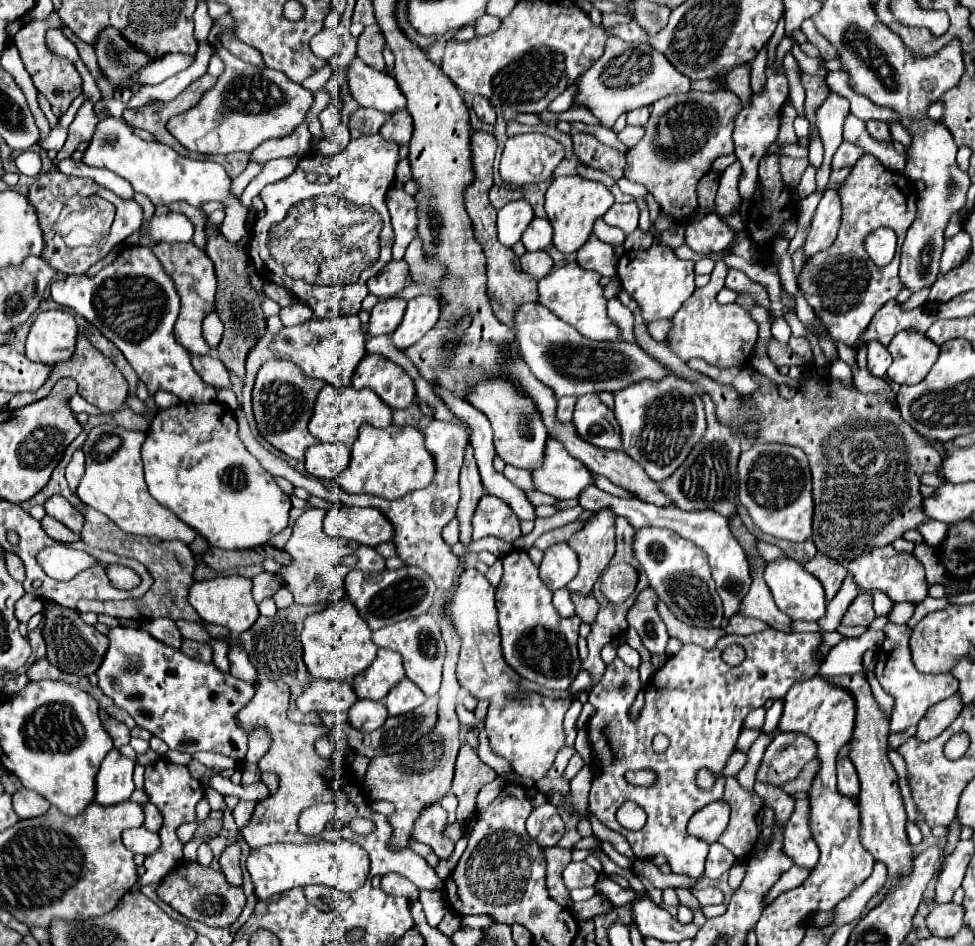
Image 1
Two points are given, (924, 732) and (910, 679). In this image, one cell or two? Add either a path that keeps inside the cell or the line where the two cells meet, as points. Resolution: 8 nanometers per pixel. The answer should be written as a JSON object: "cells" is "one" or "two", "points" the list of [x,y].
{"cells":"two","points":[[916,726],[931,706],[943,701],[945,698],[950,698],[958,692]]}

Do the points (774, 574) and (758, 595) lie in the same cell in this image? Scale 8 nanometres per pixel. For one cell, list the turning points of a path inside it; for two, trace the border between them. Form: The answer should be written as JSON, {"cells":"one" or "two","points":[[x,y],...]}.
{"cells":"two","points":[[768,563],[764,573],[765,582],[768,584],[771,594],[773,594],[777,608],[787,614],[792,621]]}

